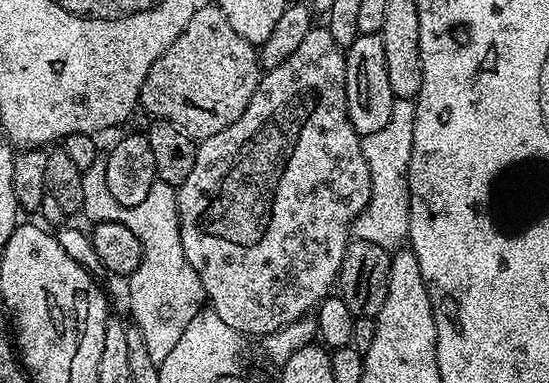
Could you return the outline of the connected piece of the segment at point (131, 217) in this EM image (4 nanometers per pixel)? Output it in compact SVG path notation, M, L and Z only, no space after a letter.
M98 156L90 168L82 171L80 210L89 218L89 223L124 222L126 228L138 236L138 244L142 244L142 260L126 279L128 310L132 313L131 323L142 332L142 340L146 340L150 357L157 364L170 356L178 340L182 340L186 324L190 324L190 320L194 320L194 316L198 316L198 312L206 306L202 280L198 272L194 272L190 260L186 260L186 252L182 248L176 191L177 187L157 180L150 184L150 192L146 192L139 204L123 206L114 200L106 184L103 157Z

